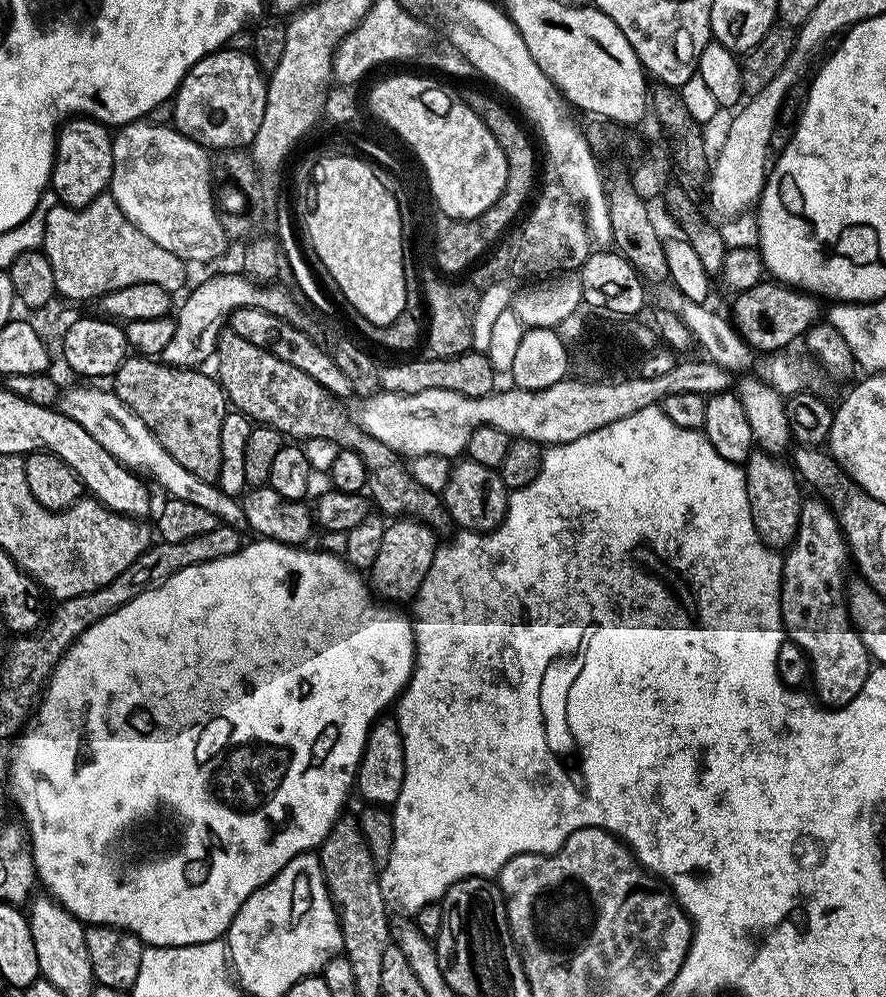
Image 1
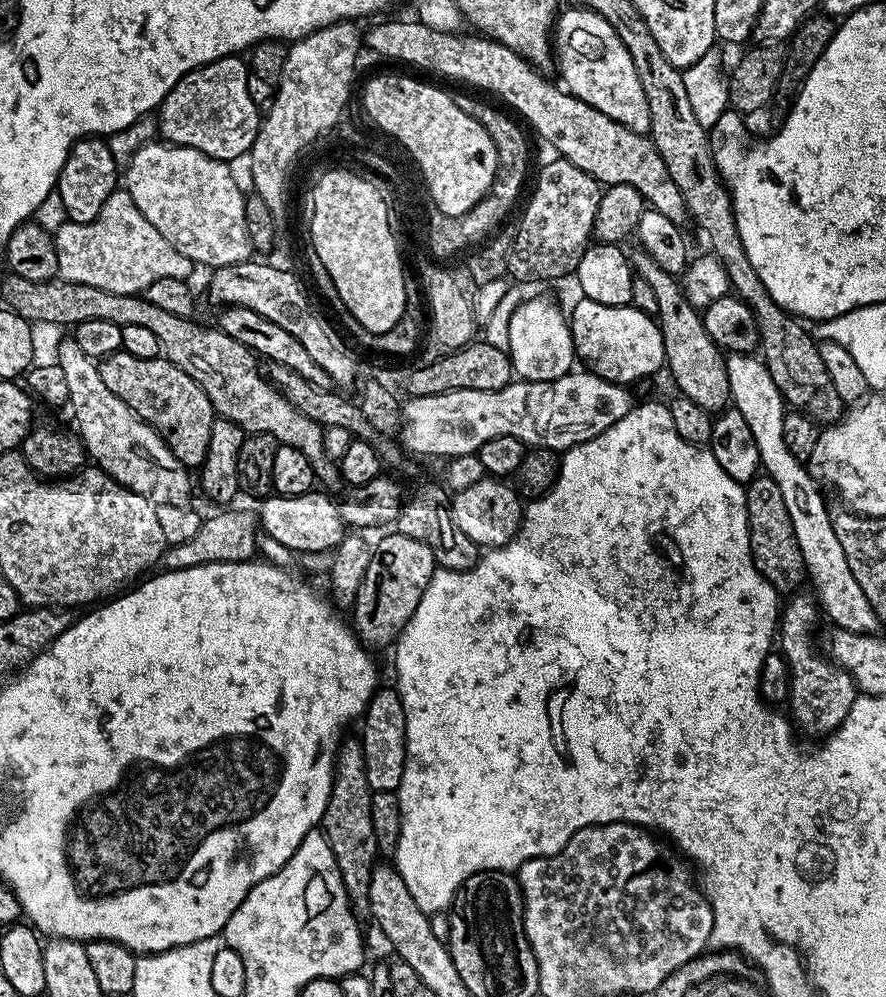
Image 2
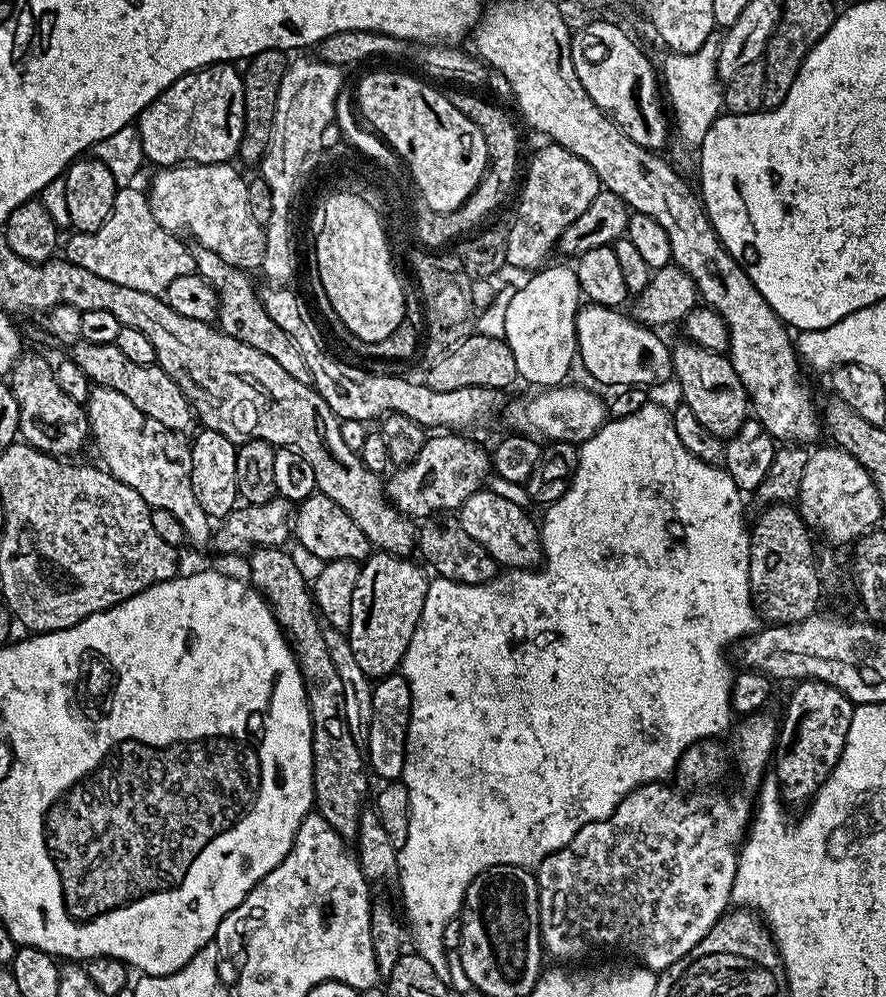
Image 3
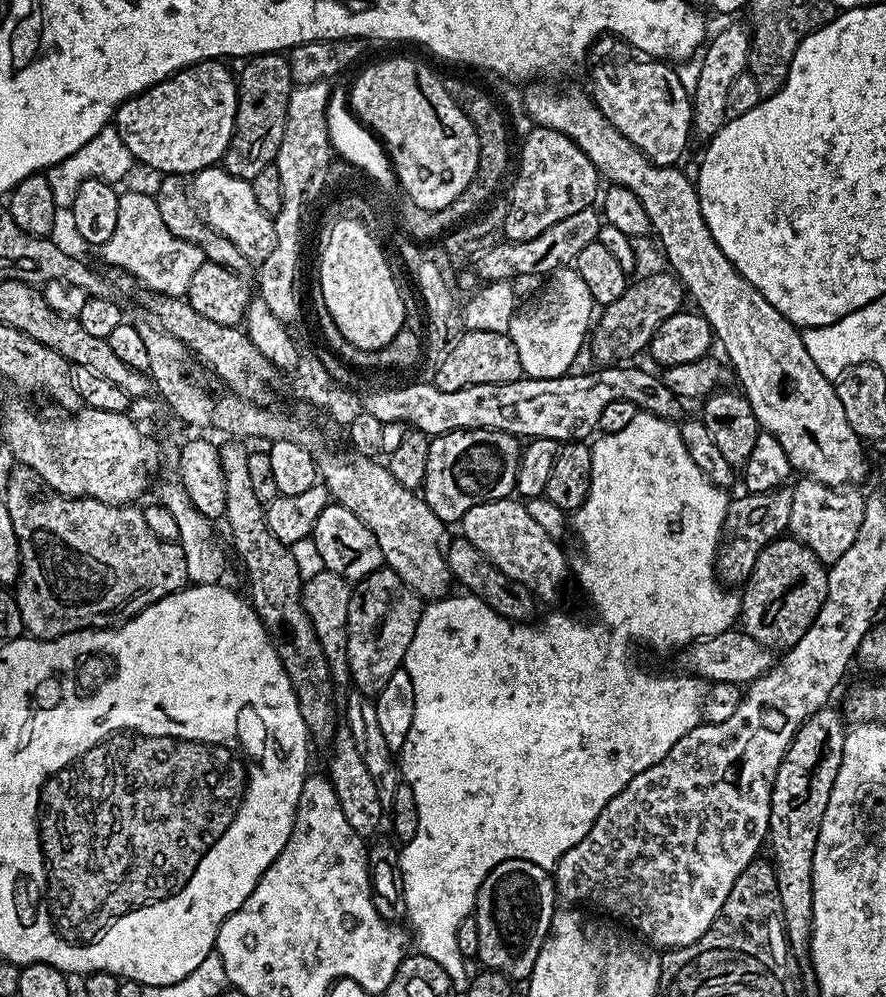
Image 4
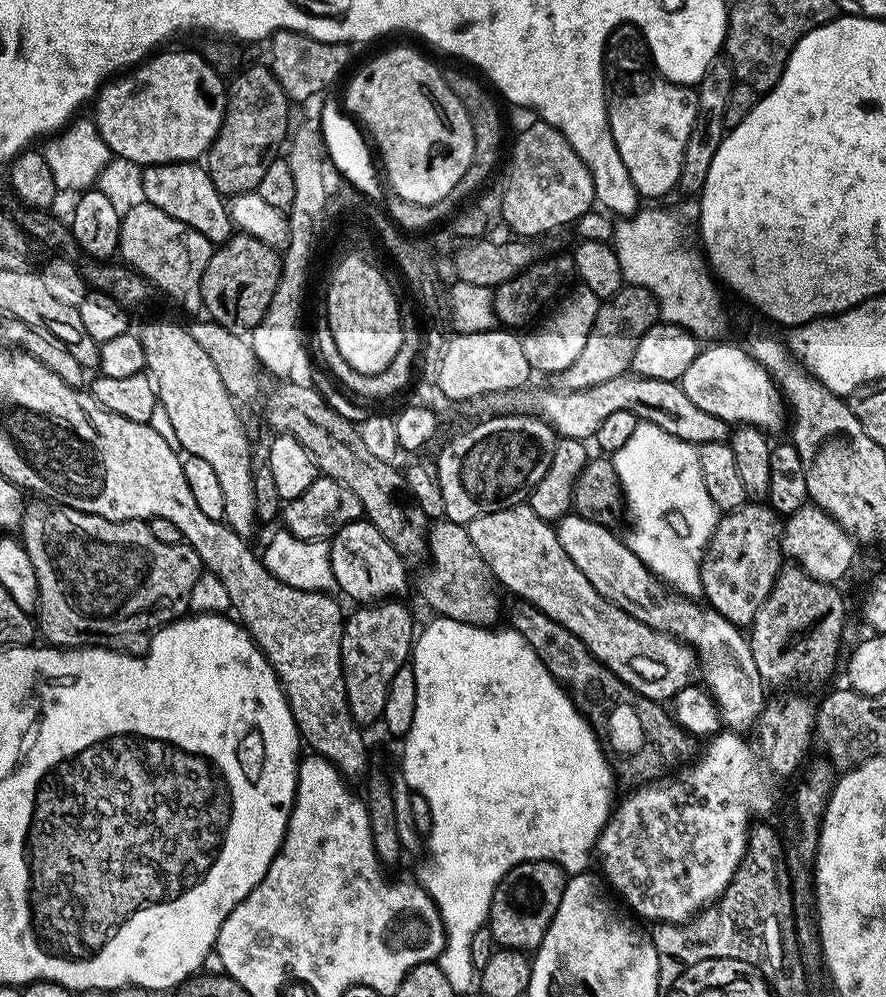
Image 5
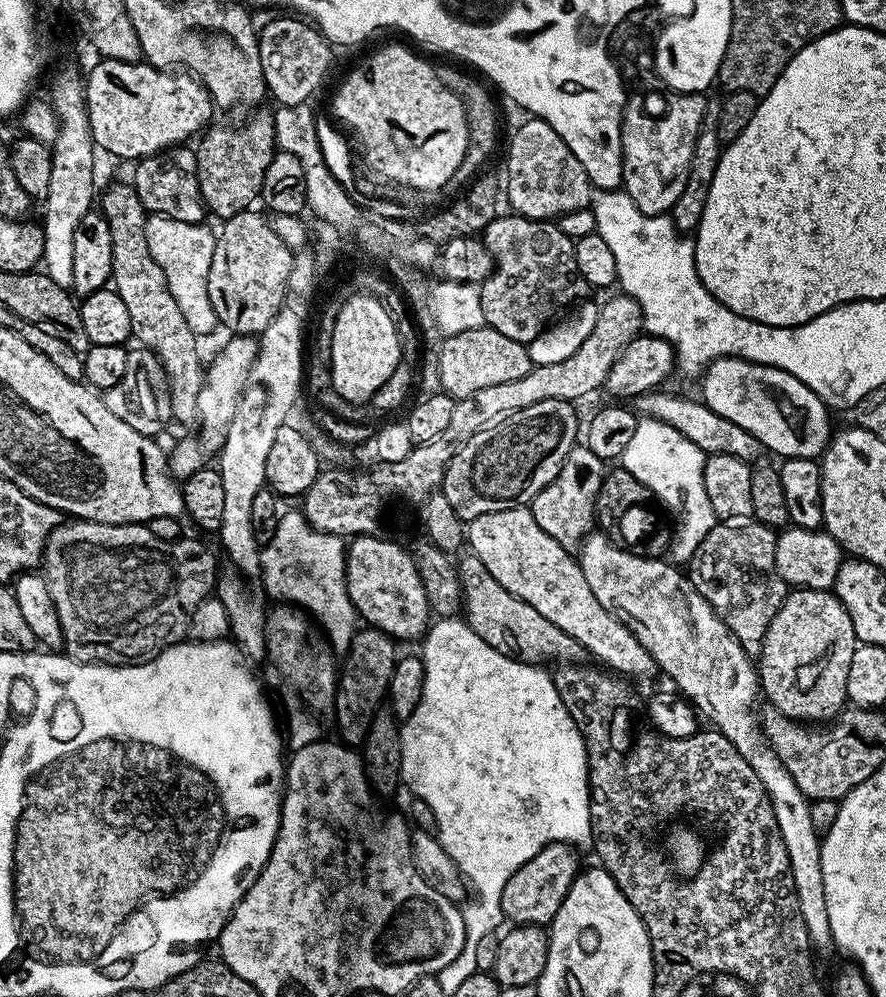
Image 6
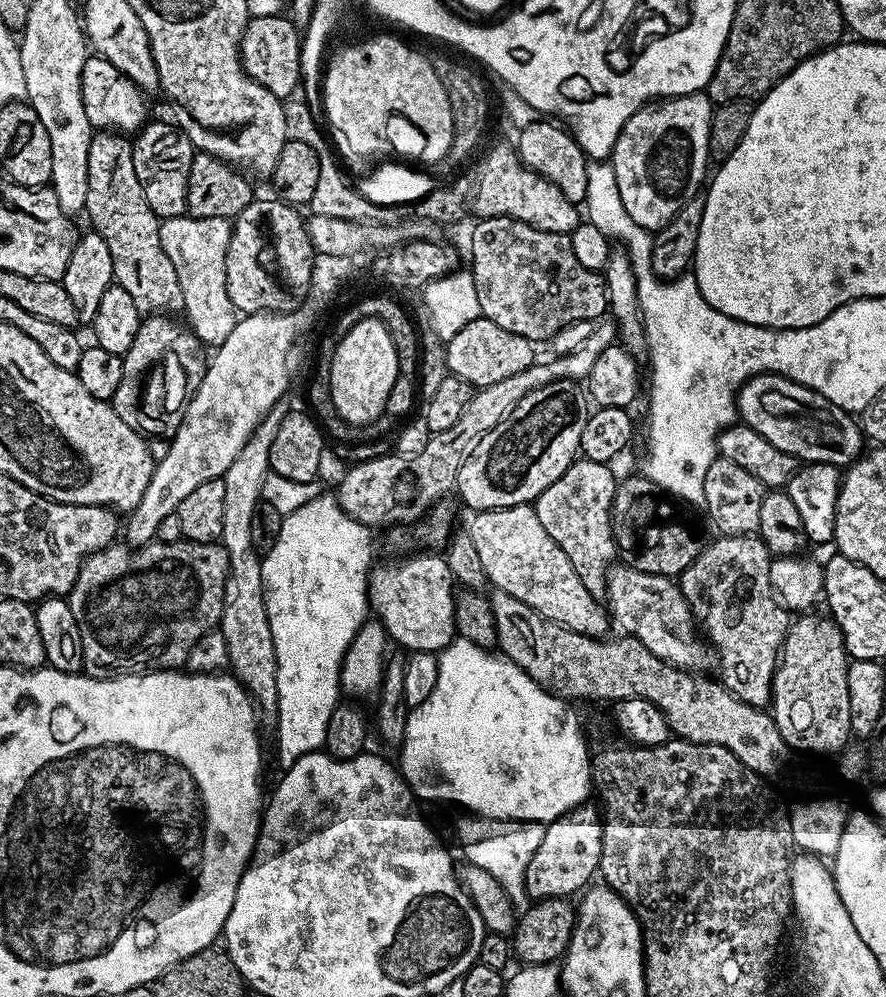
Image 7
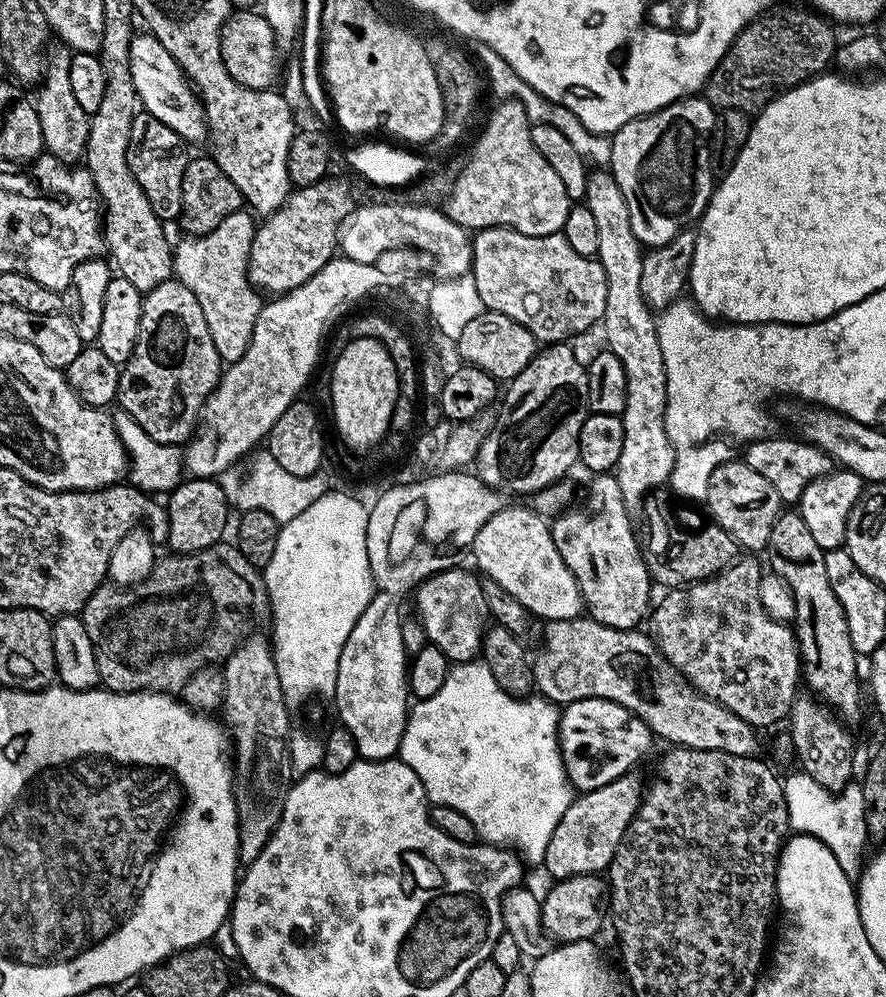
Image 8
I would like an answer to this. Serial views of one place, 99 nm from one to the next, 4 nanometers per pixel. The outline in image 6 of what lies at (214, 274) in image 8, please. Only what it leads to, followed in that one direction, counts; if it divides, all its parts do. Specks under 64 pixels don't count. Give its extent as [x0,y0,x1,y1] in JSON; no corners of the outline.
[146,216,218,338]

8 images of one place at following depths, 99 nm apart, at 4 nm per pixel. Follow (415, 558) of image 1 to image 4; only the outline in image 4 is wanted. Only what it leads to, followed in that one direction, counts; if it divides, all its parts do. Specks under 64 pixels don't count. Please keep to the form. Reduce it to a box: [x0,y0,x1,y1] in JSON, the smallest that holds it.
[346,566,421,698]

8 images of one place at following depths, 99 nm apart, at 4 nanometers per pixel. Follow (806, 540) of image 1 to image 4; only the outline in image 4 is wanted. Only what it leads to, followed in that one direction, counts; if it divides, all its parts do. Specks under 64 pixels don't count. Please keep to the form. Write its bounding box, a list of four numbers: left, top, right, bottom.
[767,708,846,965]

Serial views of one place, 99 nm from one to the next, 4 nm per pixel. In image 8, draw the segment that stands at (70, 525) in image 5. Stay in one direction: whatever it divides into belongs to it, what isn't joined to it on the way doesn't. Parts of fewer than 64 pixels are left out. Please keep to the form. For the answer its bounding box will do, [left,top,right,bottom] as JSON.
[82,542,268,694]

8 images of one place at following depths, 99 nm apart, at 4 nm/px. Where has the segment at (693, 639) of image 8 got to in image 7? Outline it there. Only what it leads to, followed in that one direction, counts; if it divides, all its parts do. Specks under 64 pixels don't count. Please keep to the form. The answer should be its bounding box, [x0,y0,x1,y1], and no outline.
[678,535,790,709]

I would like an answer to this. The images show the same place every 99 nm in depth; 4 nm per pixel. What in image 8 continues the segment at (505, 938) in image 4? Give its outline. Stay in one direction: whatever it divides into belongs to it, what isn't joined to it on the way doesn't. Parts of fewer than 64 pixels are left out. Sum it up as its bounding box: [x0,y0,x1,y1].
[543,774,645,881]

